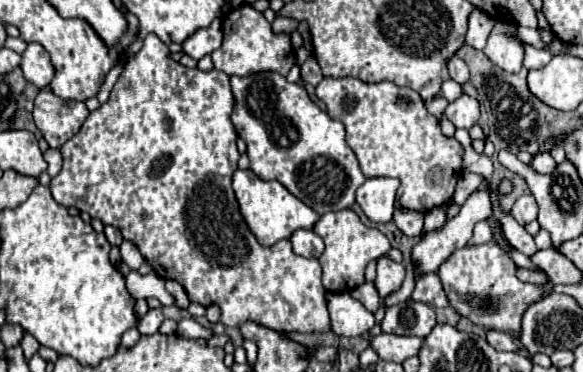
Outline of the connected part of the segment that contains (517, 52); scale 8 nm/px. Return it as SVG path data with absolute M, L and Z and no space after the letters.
M498 22L490 33L484 53L498 68L508 74L516 74L522 68L524 48L516 40L516 28L510 24Z

